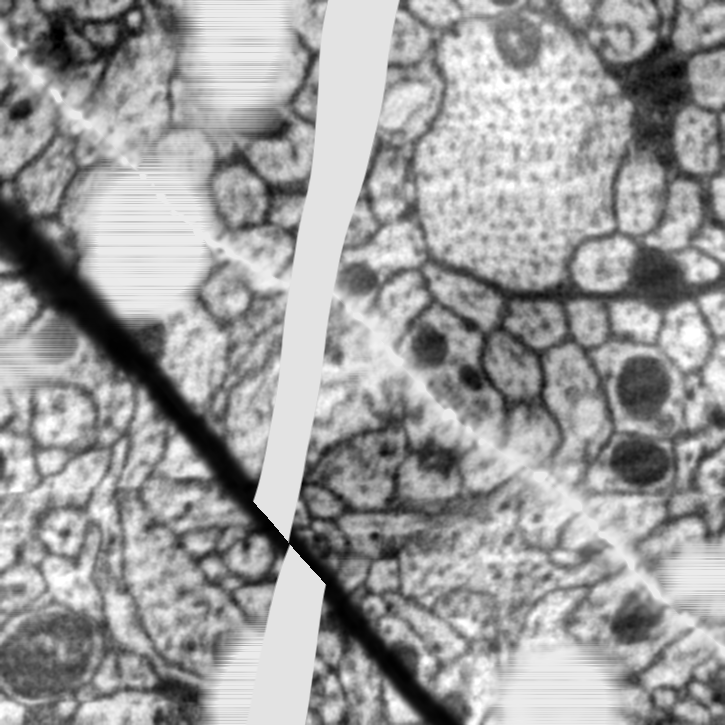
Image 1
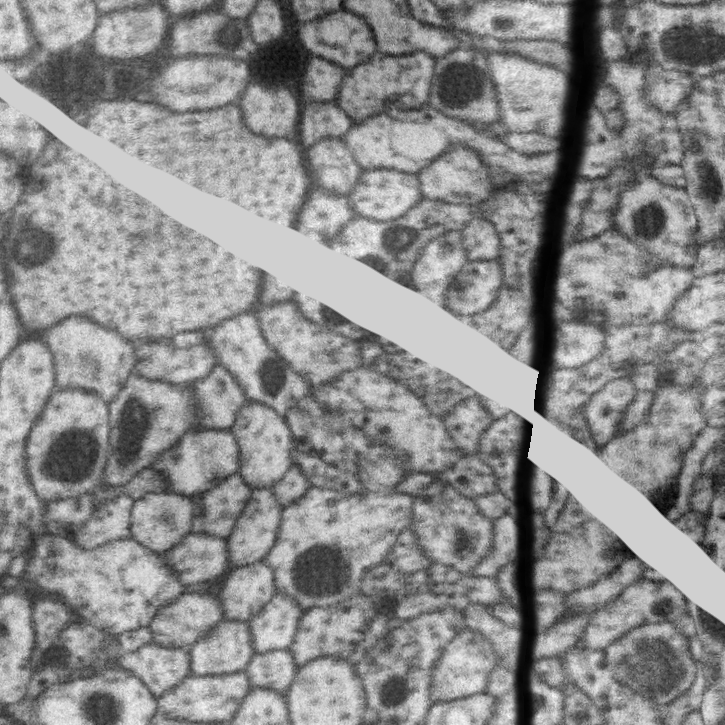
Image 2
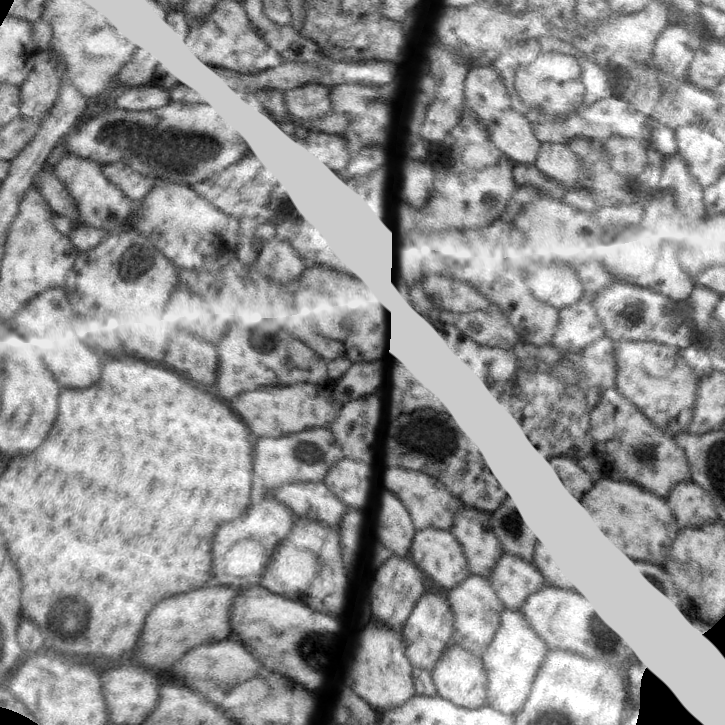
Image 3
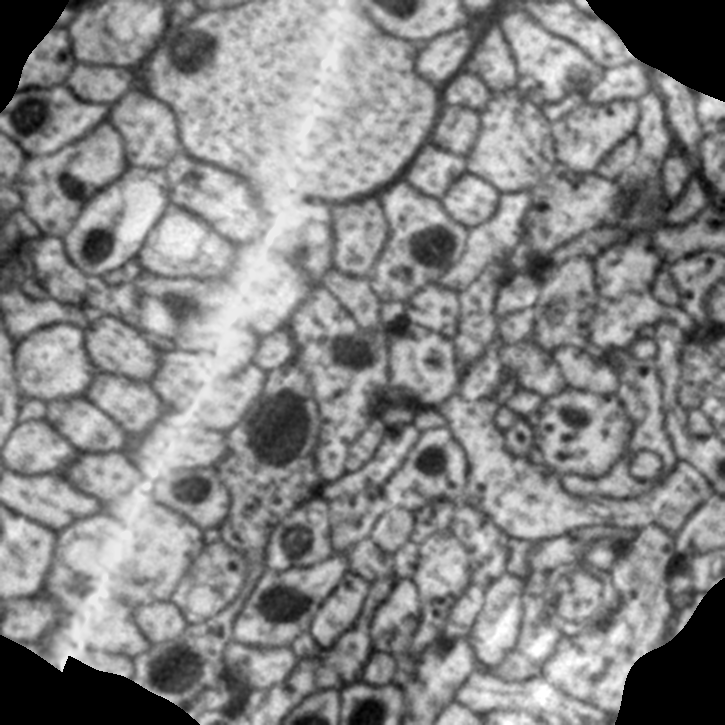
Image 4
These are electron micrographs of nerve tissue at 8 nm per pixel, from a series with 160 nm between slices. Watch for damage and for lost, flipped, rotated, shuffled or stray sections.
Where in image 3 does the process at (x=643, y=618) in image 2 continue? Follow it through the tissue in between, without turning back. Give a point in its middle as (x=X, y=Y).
(x=705, y=154)

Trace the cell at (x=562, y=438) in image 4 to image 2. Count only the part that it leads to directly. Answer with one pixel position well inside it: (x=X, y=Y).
(x=609, y=278)

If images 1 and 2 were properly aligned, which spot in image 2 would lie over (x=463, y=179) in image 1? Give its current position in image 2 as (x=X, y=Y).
(x=170, y=295)

